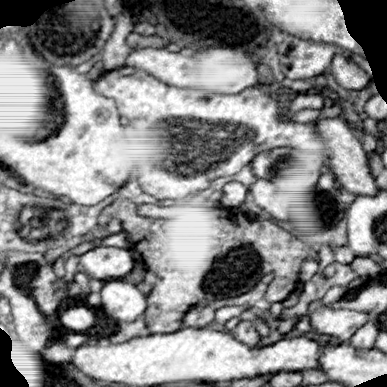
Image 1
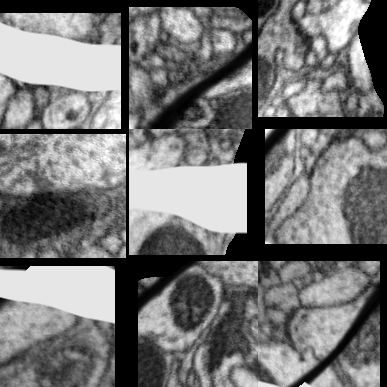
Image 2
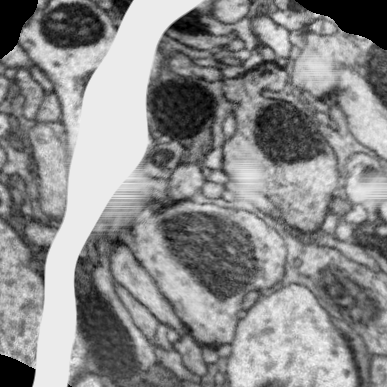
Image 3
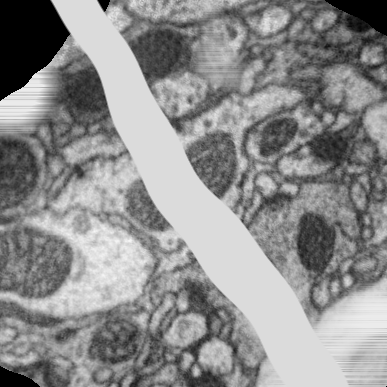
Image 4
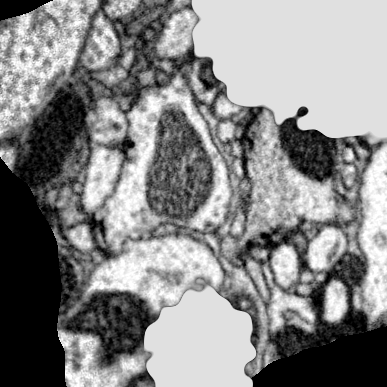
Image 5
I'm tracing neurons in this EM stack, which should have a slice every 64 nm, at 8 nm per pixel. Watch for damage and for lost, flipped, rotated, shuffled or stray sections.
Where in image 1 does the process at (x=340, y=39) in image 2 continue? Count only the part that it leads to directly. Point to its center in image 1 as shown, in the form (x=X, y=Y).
(x=341, y=323)

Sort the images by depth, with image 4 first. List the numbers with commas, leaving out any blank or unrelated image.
4, 1, 5, 2, 3

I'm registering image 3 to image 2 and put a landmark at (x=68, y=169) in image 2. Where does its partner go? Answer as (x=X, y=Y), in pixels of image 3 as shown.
(x=14, y=281)

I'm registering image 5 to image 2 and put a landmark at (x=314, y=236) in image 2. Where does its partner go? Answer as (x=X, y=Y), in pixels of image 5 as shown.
(x=280, y=207)

